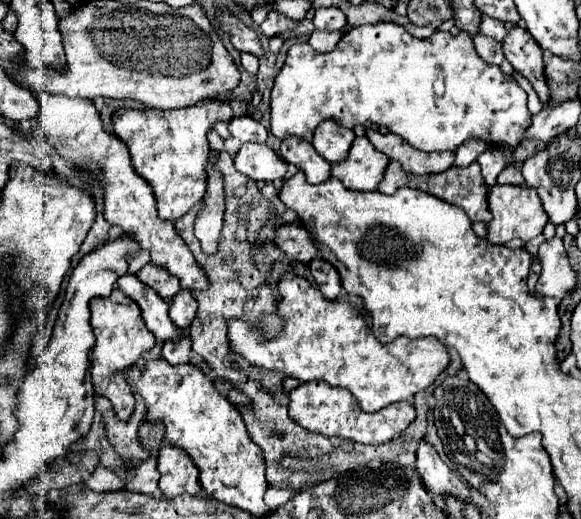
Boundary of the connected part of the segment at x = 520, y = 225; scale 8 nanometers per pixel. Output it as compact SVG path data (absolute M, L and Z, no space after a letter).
M495 184L489 188L487 204L489 204L489 212L493 214L493 220L487 224L487 238L485 238L489 244L507 244L513 238L521 238L527 242L539 236L549 220L539 200L539 194L533 188Z

